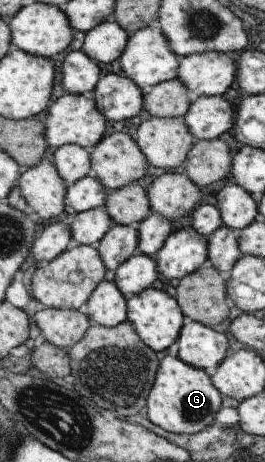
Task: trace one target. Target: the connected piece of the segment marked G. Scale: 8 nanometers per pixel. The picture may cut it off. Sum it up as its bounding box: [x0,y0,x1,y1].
[146,354,223,435]

